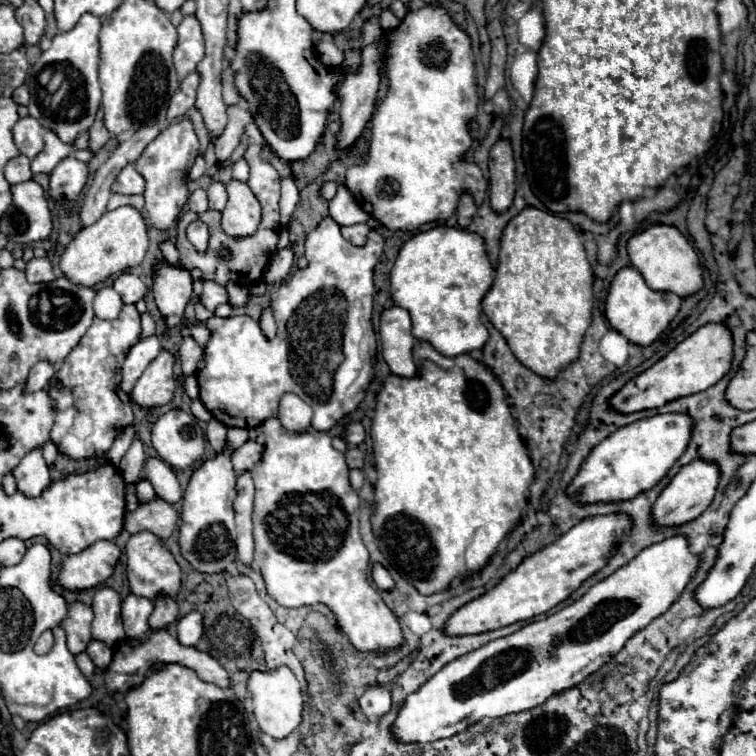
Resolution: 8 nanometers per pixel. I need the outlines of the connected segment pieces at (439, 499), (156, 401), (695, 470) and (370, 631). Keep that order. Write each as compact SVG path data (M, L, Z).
M416 340L414 360L418 366L418 376L402 378L402 376L390 374L384 380L382 390L376 396L370 438L372 438L372 446L374 446L374 462L376 462L378 478L374 484L374 500L372 500L372 518L370 520L372 520L374 536L380 544L380 552L384 554L386 562L402 578L406 578L420 594L434 594L434 592L444 590L452 582L454 576L472 574L472 572L480 570L482 566L486 566L490 556L500 548L500 542L506 538L506 534L520 520L520 500L524 500L528 496L528 486L534 480L534 468L530 464L524 440L520 438L520 434L516 430L516 422L514 422L510 406L506 402L506 392L490 368L486 368L484 364L474 360L470 354L460 354L454 358L442 356L440 352L434 352L434 348L424 340Z
M160 350L158 358L150 362L140 380L136 382L130 398L140 408L158 408L172 400L174 396L174 358L170 352Z
M694 460L686 466L682 466L680 472L670 480L670 484L656 498L652 512L650 512L652 524L656 524L658 528L664 528L664 526L674 528L674 526L682 526L682 524L692 522L710 506L716 486L718 486L718 466L714 462Z
M268 418L260 424L260 436L258 436L258 442L264 446L264 452L262 452L262 458L260 462L254 466L252 470L252 478L254 478L254 486L256 486L256 498L254 498L254 514L252 514L252 524L254 524L254 542L256 542L256 550L254 550L254 566L258 566L264 582L266 582L266 590L268 594L282 606L286 608L298 608L298 606L306 606L306 604L326 604L336 620L338 620L338 628L342 630L342 634L350 640L350 644L356 648L356 650L362 650L362 652L370 652L370 650L390 650L390 648L396 648L404 642L402 638L402 630L400 630L400 624L396 620L396 616L390 612L390 608L384 604L382 596L368 584L368 550L366 546L362 544L362 538L360 538L360 532L358 532L358 494L352 490L350 486L350 480L348 480L348 466L344 462L344 454L334 450L332 448L332 438L330 434L326 432L320 432L320 430L314 430L314 428L308 428L306 432L288 432L278 418Z

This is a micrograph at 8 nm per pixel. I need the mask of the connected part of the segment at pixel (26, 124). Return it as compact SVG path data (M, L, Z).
M32 116L20 118L12 132L14 132L14 140L16 140L20 154L28 156L30 160L44 148L42 124L36 118L32 118Z

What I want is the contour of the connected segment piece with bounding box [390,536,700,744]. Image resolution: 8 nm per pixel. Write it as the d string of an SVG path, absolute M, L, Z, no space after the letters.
M686 536L666 538L658 544L644 548L634 560L618 568L608 578L596 582L582 598L564 606L562 610L546 616L544 620L530 622L514 634L492 640L486 646L448 662L404 700L390 728L394 740L402 744L414 744L450 738L468 728L470 724L480 722L482 718L500 718L512 712L522 712L540 706L552 694L564 692L580 684L586 676L604 666L616 652L620 652L620 648L634 632L648 626L656 616L664 614L676 602L676 598L696 572L698 562L700 556L688 550Z

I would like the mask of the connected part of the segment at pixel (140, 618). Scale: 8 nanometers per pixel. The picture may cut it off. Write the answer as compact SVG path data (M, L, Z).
M128 594L122 600L122 620L124 620L124 630L128 638L140 638L148 636L150 626L148 626L148 616L154 608L154 602L150 598L142 598L136 594Z

